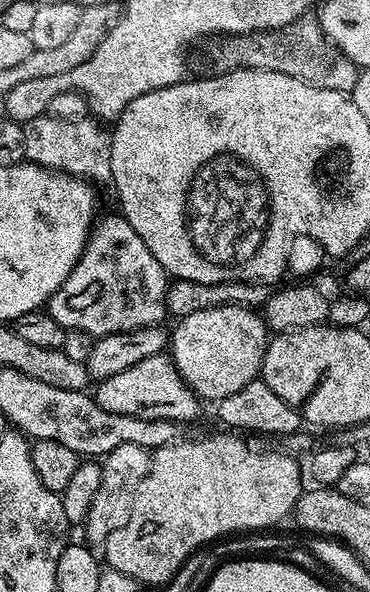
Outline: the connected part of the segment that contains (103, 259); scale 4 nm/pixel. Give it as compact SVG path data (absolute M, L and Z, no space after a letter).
M122 214L108 216L105 220L97 219L89 235L88 244L78 258L74 270L58 286L58 290L48 300L46 312L65 330L77 328L80 332L89 332L89 337L99 338L129 332L135 328L155 328L163 325L166 317L165 300L170 285L170 277L164 267L150 254L146 242L134 234L134 228Z

